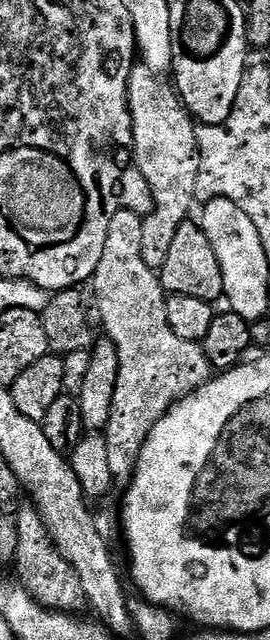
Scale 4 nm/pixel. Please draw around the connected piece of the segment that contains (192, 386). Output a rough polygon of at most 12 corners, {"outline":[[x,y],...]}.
{"outline":[[142,213],[107,226],[91,281],[119,376],[103,430],[133,475],[169,407],[202,388],[200,343],[167,326]]}

